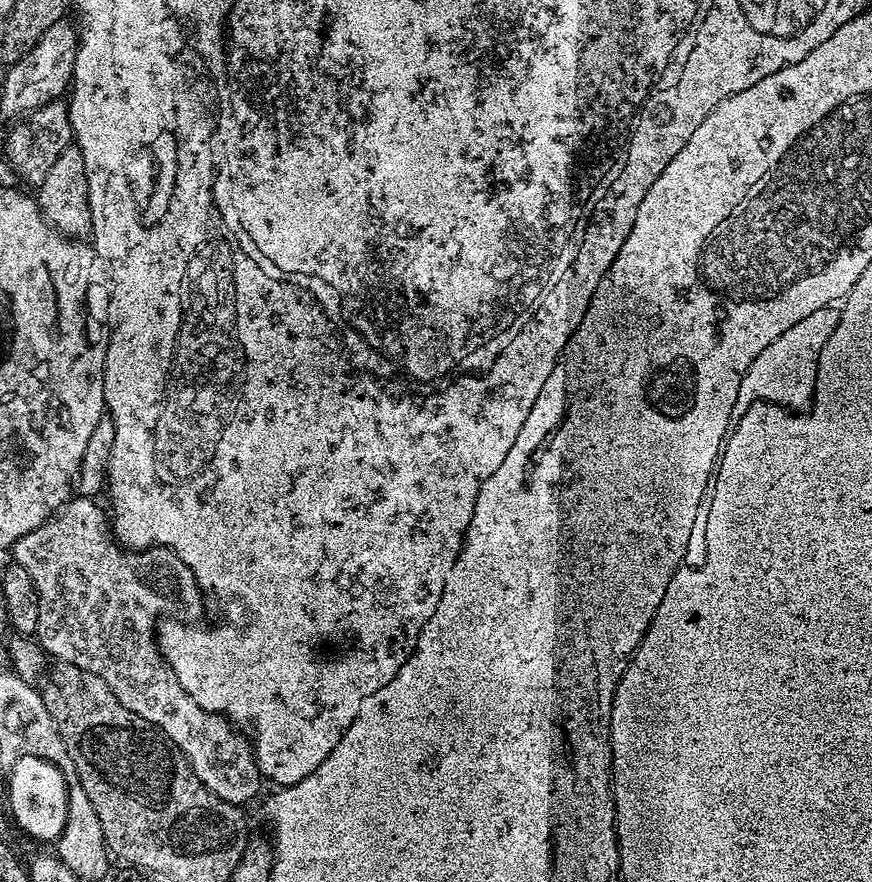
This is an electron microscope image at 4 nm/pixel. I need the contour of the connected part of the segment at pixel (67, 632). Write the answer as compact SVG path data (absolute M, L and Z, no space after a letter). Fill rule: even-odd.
M82 495L69 499L68 503L55 514L49 516L42 526L30 530L30 534L18 538L18 542L13 544L10 549L11 559L15 563L21 564L29 572L30 578L34 578L34 590L38 590L38 626L34 633L35 639L39 640L49 657L56 656L52 658L65 664L78 666L90 674L98 674L98 678L102 678L102 682L106 682L106 686L110 686L110 690L114 690L114 698L118 698L118 702L122 702L122 706L126 706L126 710L134 710L134 714L138 714L138 718L146 718L146 722L159 728L180 749L180 753L186 757L188 765L194 770L194 774L200 779L200 782L206 786L206 790L210 790L210 794L218 794L218 798L231 804L247 805L247 800L254 799L260 792L260 784L262 785L260 767L256 765L256 754L252 741L245 733L243 736L240 733L243 731L233 727L223 715L212 712L209 716L200 716L200 712L196 712L196 704L192 704L192 700L188 700L188 696L184 696L184 692L180 692L180 688L176 688L176 680L172 680L172 672L168 672L168 668L164 668L164 664L160 664L160 656L156 656L156 648L152 648L152 612L156 612L156 608L152 608L152 604L148 604L148 596L144 596L144 584L140 584L140 576L136 576L136 572L132 572L132 556L120 556L120 552L116 552L116 548L112 548L112 544L108 544L106 512L105 509L100 509L96 503L95 499Z

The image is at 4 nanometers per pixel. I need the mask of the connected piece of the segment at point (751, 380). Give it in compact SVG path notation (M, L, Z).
M836 306L814 310L814 314L790 326L786 334L774 338L774 342L770 342L770 346L766 346L766 350L762 350L754 362L750 362L742 378L742 386L738 386L738 402L734 402L732 411L733 421L742 419L754 402L763 400L771 404L783 404L802 414L811 414L814 411L814 395L819 395L816 388L818 358L822 354L822 346L826 346L830 334L834 334L839 317L840 308Z

